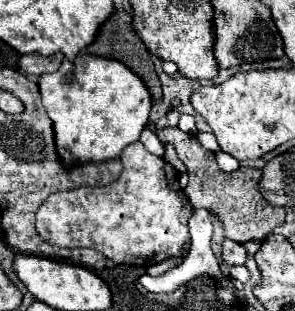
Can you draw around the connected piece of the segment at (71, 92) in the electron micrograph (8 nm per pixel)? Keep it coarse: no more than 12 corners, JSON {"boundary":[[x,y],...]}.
{"boundary":[[91,54],[41,76],[65,168],[139,140],[149,90]]}

